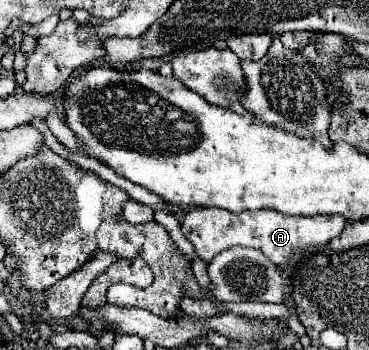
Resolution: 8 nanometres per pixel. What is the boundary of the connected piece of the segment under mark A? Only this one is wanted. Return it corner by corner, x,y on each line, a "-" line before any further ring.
191,208
185,218
183,218
183,224
181,224
181,230
185,234
185,238
195,246
195,252
197,256
203,260
203,262
211,262
219,252
227,250
227,248
233,248
233,246
249,246
249,248
257,248
261,250
271,262
275,262
277,266
289,266
293,262
293,258
297,254
303,254
303,252
319,252
323,250
335,236
341,234
341,230
345,228
345,220
341,216
327,216
327,214
319,214
319,216
285,216
281,212
275,212
275,210
247,210
247,212
239,212
239,214
233,214
233,212
227,212
227,210
221,210
221,208

